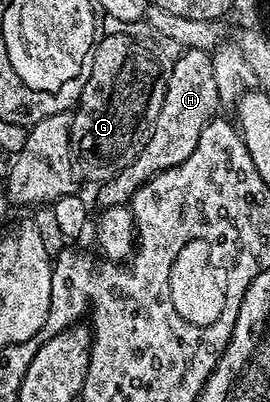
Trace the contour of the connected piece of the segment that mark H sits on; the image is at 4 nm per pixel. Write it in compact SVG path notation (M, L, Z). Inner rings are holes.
M189 47L171 60L166 81L166 93L162 97L162 109L152 127L152 136L142 145L142 153L126 169L118 172L113 179L99 184L96 199L101 208L118 207L127 204L132 195L144 187L154 176L174 165L182 165L186 157L198 146L203 129L211 119L217 118L222 104L218 97L218 85L214 81L212 56L203 47Z

